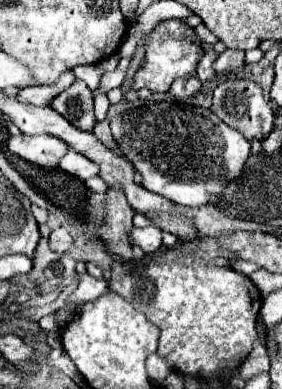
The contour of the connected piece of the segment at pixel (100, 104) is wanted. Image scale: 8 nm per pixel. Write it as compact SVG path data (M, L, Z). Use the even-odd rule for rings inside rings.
M96 95L94 97L94 109L96 109L96 119L98 121L104 121L108 107L110 107L110 101L108 101L106 95Z

